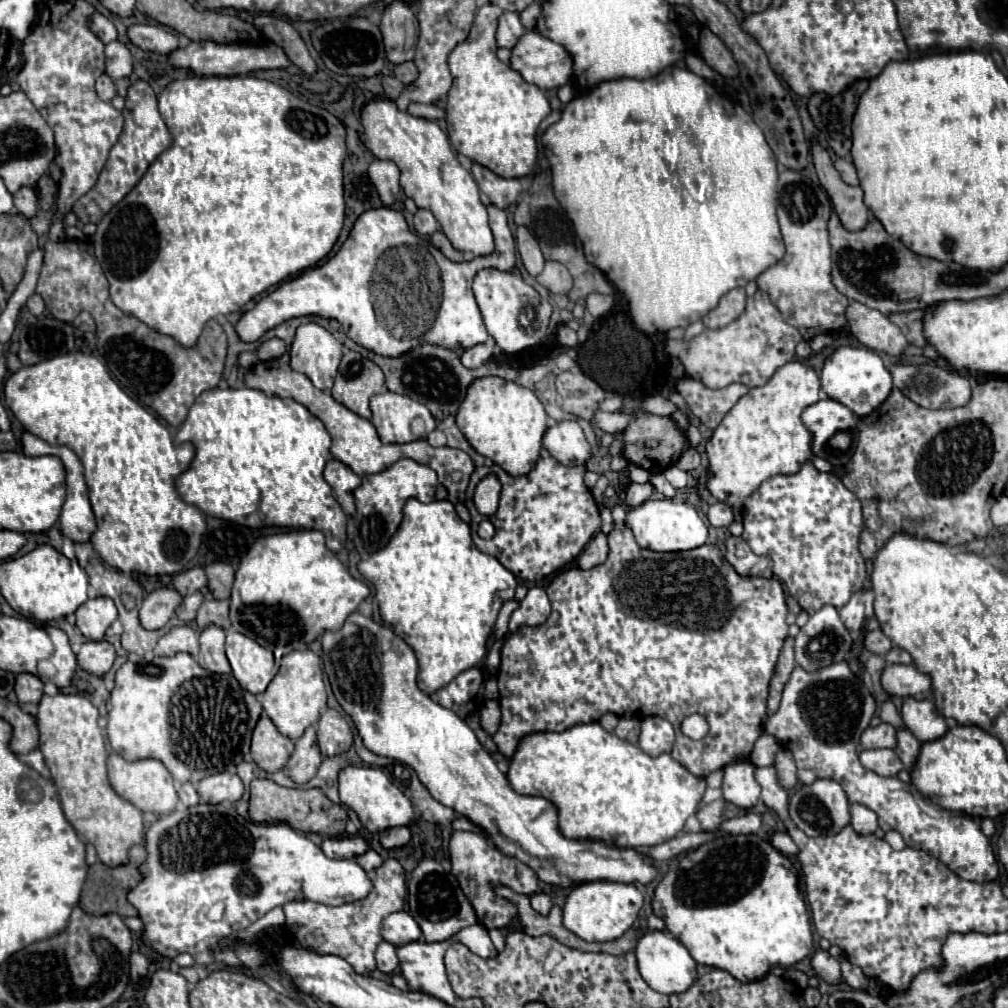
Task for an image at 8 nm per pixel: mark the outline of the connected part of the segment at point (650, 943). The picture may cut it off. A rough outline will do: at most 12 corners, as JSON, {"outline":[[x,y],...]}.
{"outline":[[647,932],[635,954],[643,980],[681,994],[697,962],[669,932]]}

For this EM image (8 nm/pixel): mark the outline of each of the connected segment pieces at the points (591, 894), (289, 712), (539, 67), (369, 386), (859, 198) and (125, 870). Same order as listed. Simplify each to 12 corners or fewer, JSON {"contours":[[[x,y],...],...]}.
{"contours":[[[585,882],[563,926],[587,942],[621,938],[643,906],[633,884]],[[283,656],[257,698],[297,740],[327,706],[319,656]],[[539,32],[511,50],[511,68],[541,90],[569,82],[573,60]],[[343,354],[331,394],[339,404],[371,418],[369,400],[383,392],[375,362]],[[813,144],[813,164],[841,224],[865,228],[863,190],[841,180],[827,150]],[[143,846],[121,866],[89,866],[79,906],[137,916],[127,890],[141,880]]]}

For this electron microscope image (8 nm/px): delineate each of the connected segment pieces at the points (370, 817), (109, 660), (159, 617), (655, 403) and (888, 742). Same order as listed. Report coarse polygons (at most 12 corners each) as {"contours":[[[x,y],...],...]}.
{"contours":[[[345,766],[339,796],[369,832],[409,826],[415,808],[381,768]],[[107,640],[85,642],[79,666],[95,676],[111,670],[117,654]],[[171,588],[153,590],[139,608],[145,630],[163,628],[181,604]],[[651,396],[641,406],[643,412],[669,416],[677,410],[663,396]],[[891,724],[869,726],[861,748],[895,748]]]}

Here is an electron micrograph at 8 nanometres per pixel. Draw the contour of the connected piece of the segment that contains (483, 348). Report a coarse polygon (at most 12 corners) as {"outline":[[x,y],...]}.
{"outline":[[477,344],[461,354],[465,368],[479,368],[493,356],[489,344]]}

